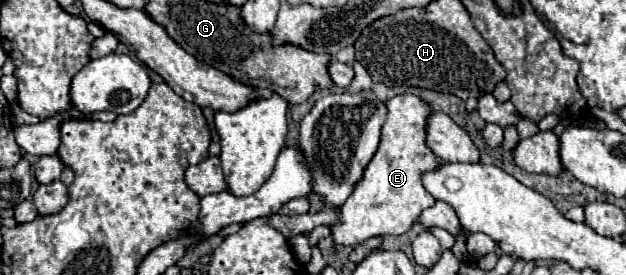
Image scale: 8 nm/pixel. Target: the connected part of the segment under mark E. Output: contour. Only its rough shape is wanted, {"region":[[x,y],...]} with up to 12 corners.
{"region":[[387,101],[381,143],[337,207],[335,245],[403,235],[435,199],[431,109]]}

